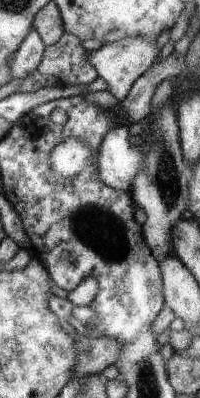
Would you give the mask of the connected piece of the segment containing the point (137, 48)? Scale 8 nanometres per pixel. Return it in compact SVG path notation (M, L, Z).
M125 37L119 41L102 44L98 49L88 51L86 61L91 63L96 68L99 77L109 84L108 91L120 103L129 94L135 80L155 65L159 53L155 41L150 43L143 37Z

